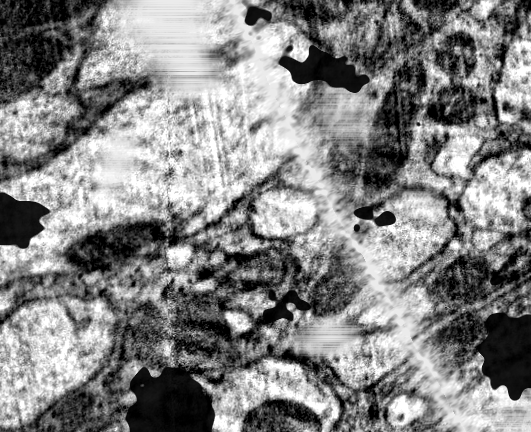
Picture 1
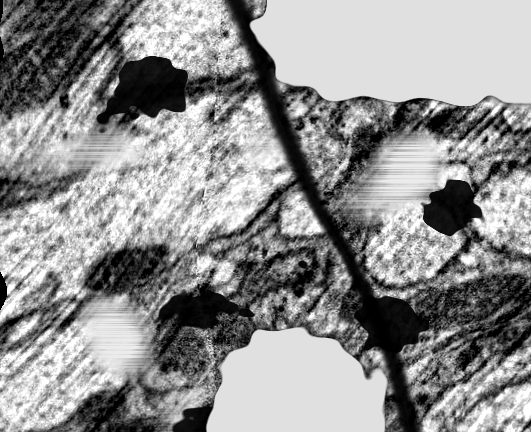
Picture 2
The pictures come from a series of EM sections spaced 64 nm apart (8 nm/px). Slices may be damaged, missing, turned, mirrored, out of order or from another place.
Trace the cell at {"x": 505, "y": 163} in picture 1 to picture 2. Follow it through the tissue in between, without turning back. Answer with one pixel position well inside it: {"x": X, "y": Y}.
{"x": 528, "y": 213}

